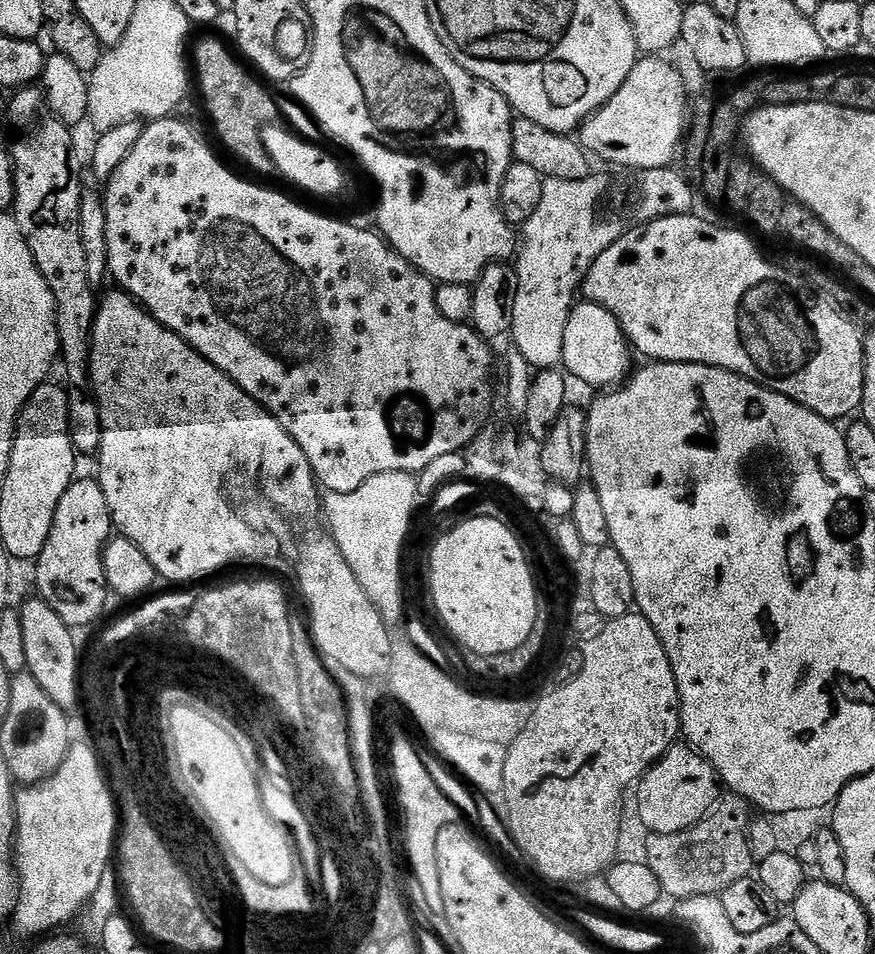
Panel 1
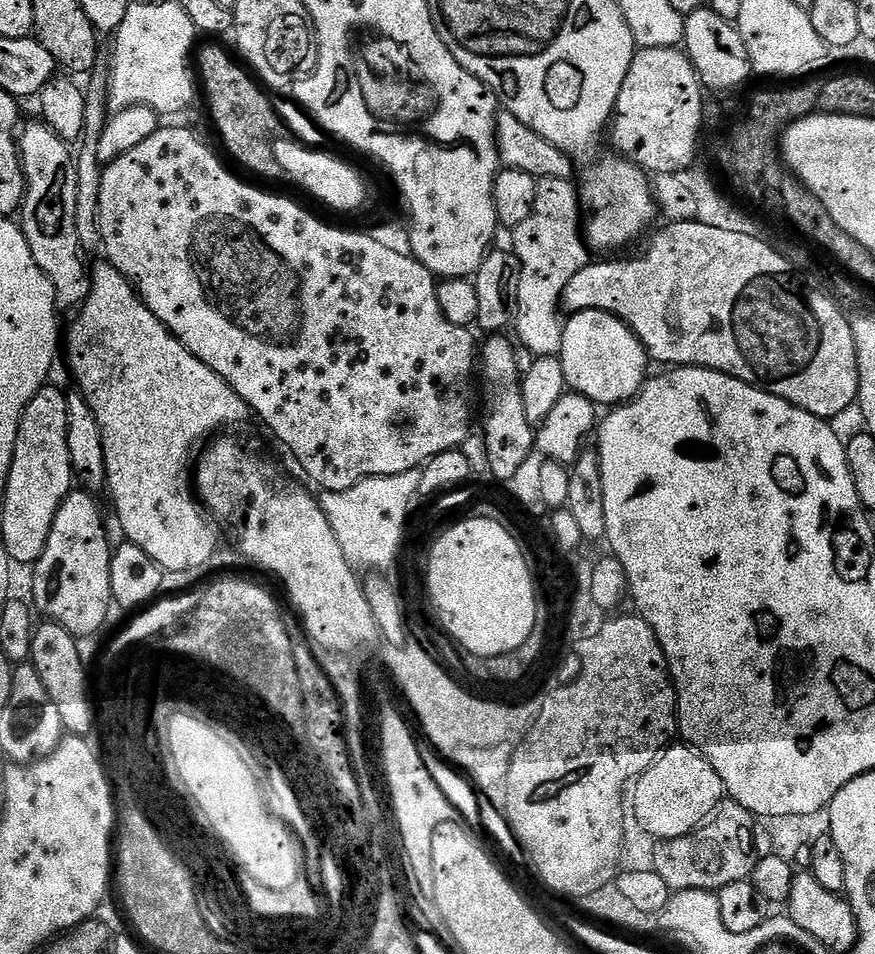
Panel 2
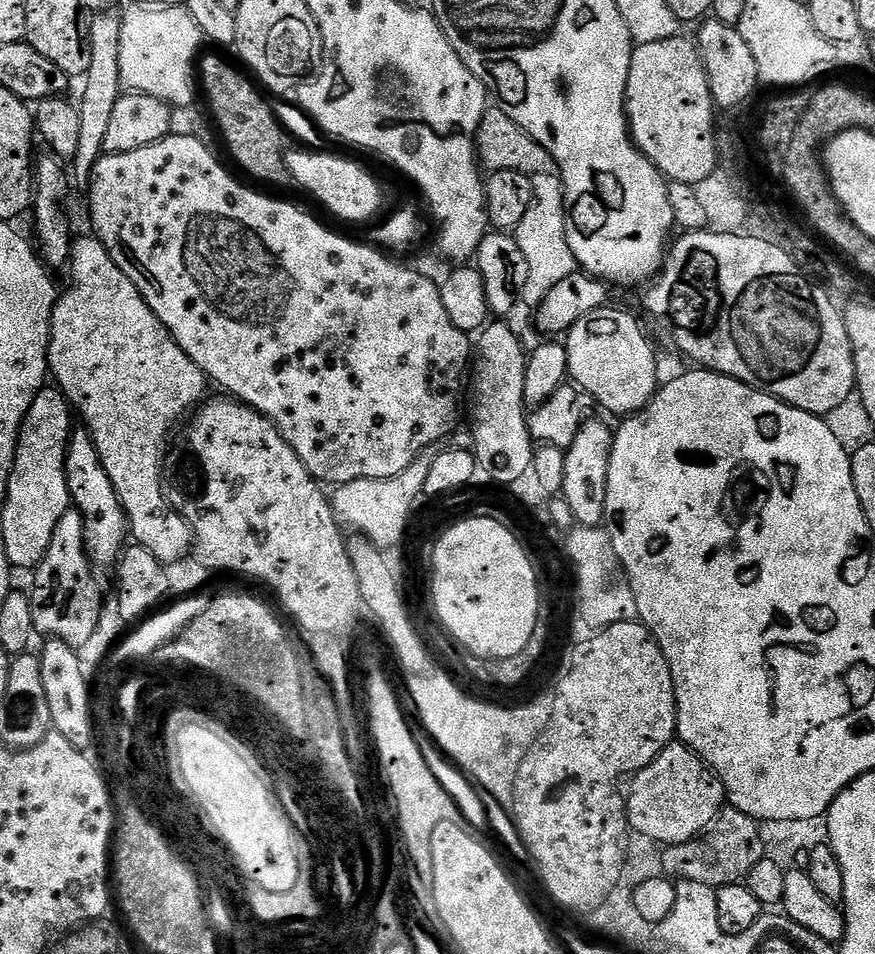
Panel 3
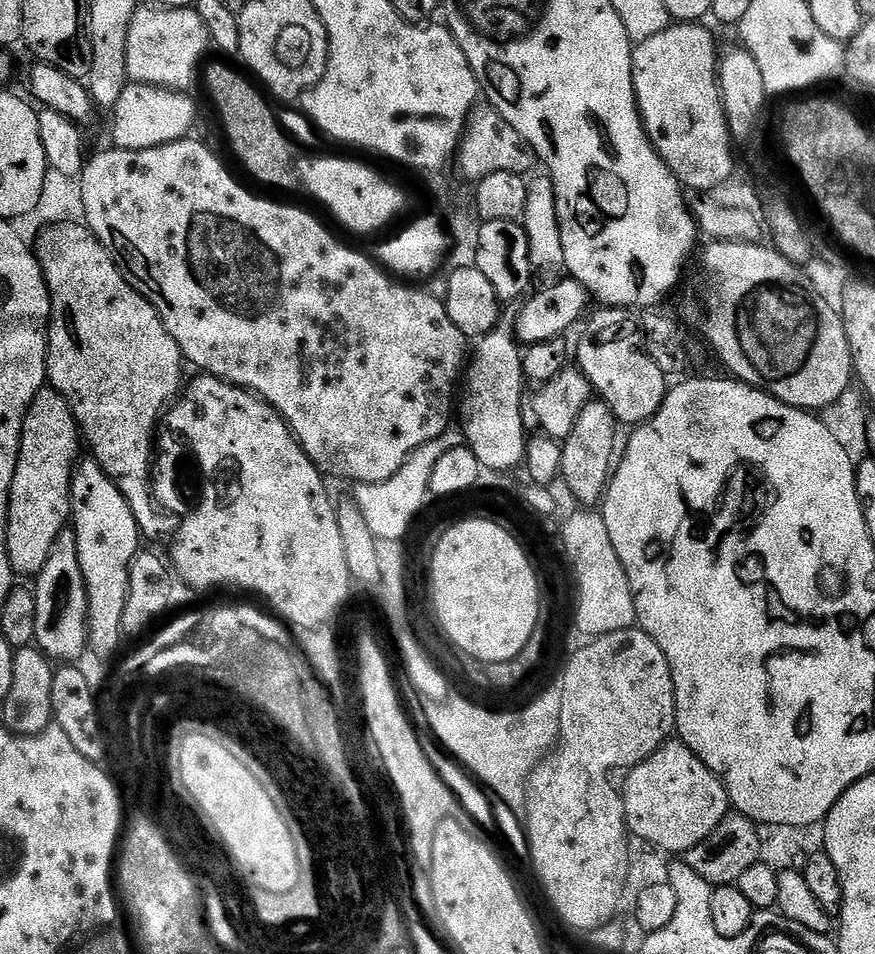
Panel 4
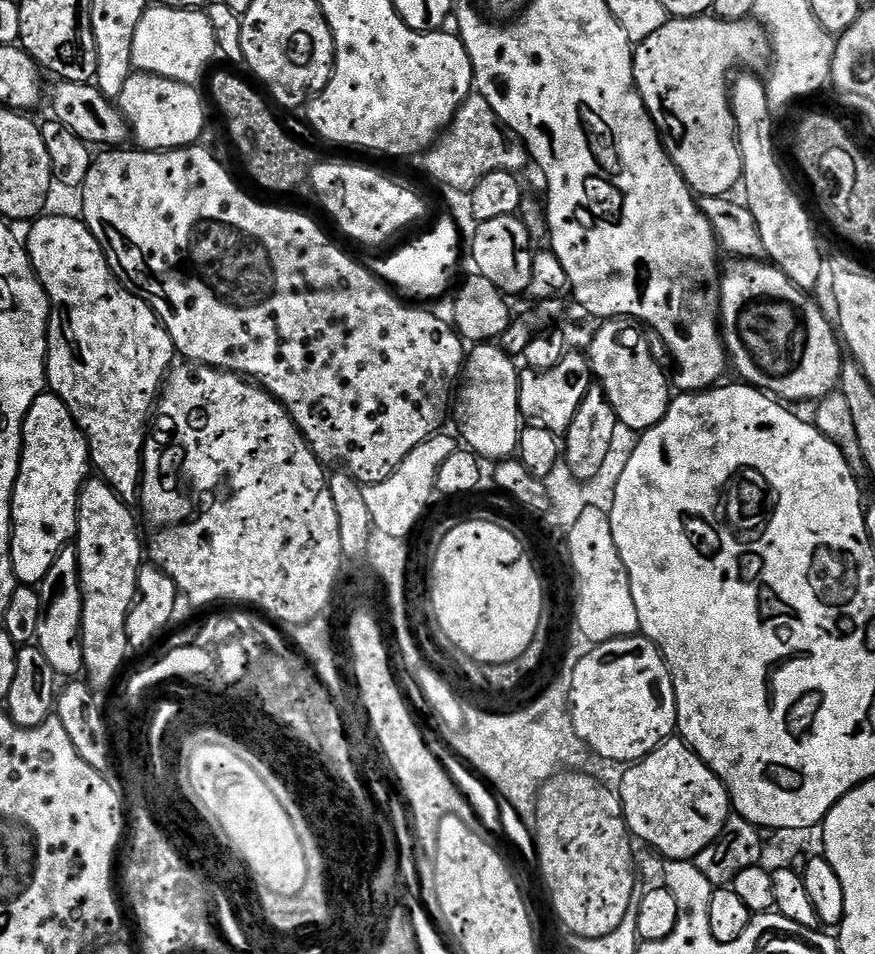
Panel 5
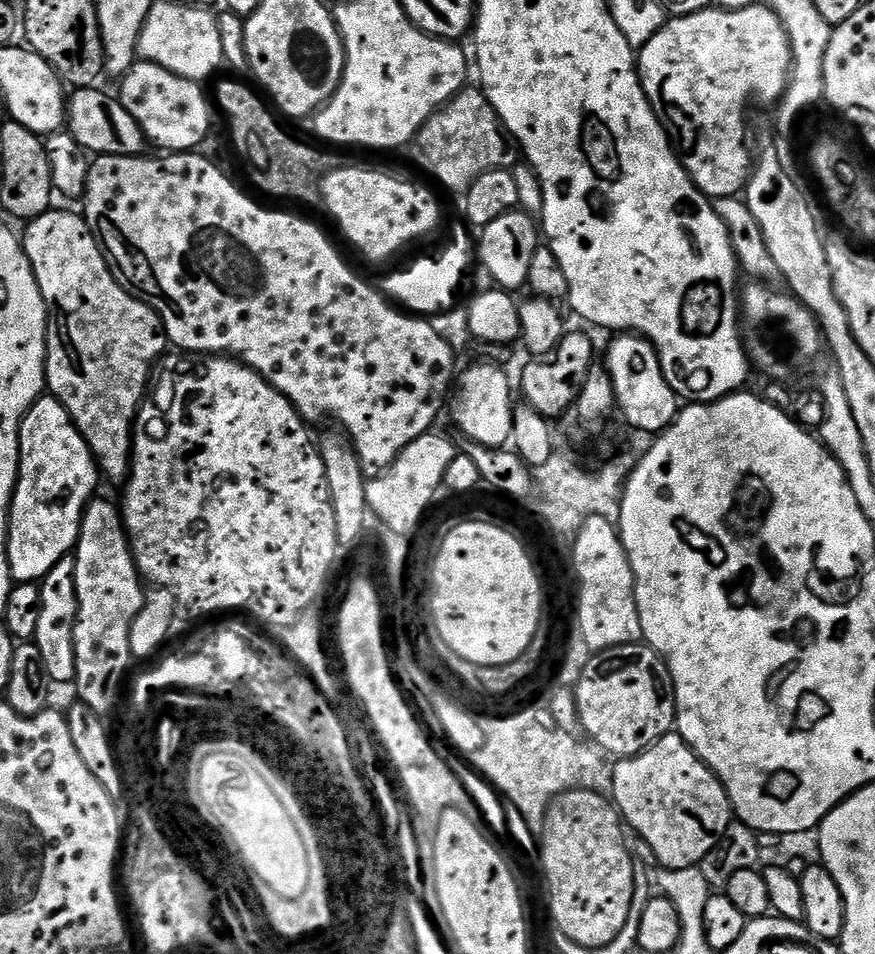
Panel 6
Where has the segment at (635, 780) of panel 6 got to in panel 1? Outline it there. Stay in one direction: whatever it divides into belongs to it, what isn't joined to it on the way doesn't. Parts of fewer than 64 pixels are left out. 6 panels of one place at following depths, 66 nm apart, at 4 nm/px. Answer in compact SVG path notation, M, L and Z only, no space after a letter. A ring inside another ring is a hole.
M677 742L638 781L638 807L649 833L678 834L694 826L710 810L718 795L718 777L705 756Z

